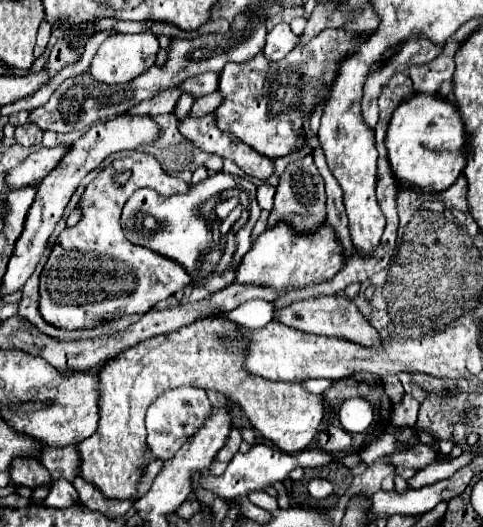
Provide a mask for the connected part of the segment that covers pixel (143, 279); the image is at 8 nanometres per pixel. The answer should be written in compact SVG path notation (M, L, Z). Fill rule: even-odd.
M132 153L120 159L114 159L108 167L88 183L82 199L82 219L74 227L66 227L58 235L50 257L40 275L40 301L38 311L42 319L58 329L76 331L76 329L94 329L102 323L116 321L122 315L146 313L158 301L168 299L176 291L192 283L188 273L174 261L156 255L150 249L132 245L120 227L120 213L128 197L140 187L154 187L164 197L186 193L188 183L170 177L162 171L154 155ZM132 171L130 181L124 187L116 187L112 173Z

